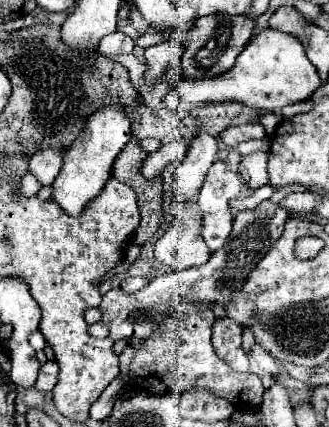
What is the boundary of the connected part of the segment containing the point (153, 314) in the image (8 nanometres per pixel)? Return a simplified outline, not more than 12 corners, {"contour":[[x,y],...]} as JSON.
{"contour":[[238,212],[222,250],[138,292],[112,288],[98,310],[110,338],[148,338],[174,294],[232,302],[282,236],[290,212]]}

